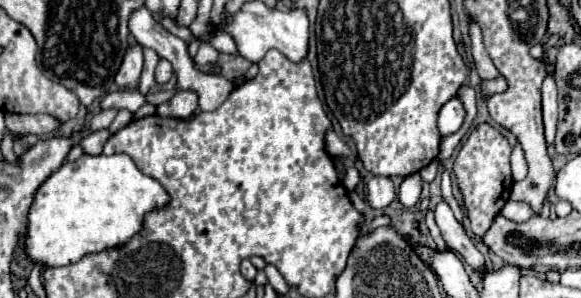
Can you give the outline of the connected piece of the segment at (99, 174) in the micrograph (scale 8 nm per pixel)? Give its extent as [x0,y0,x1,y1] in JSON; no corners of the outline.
[25,154,169,268]

